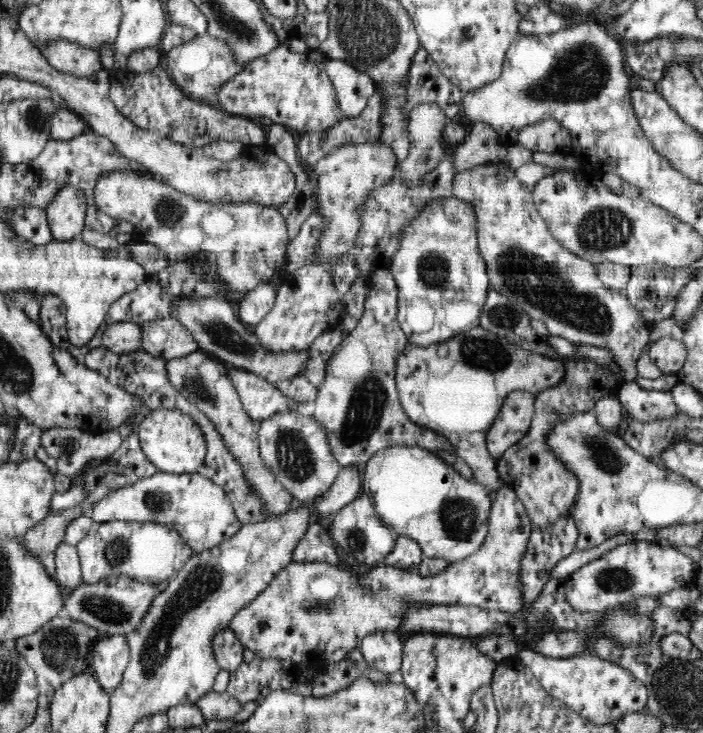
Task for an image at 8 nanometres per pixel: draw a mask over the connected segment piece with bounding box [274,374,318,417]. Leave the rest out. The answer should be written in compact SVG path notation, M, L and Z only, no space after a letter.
M294 374L294 378L282 380L282 382L278 382L274 386L291 400L299 402L296 409L297 413L308 417L313 416L318 388L312 382L309 382L303 374Z

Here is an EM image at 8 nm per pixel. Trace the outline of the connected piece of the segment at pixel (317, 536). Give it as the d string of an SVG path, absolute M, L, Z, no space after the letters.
M319 523L308 525L291 556L291 562L311 563L314 561L336 566L340 564L333 538Z

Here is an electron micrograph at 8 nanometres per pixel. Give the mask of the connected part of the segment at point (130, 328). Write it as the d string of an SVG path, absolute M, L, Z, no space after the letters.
M115 322L108 325L102 339L103 346L115 354L141 350L141 326L134 322Z

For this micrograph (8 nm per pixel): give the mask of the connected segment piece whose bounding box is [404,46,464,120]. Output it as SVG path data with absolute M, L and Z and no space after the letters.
M421 46L412 60L408 74L404 111L409 112L417 104L434 103L440 105L448 120L452 120L460 112L463 95L458 86L444 76L430 53Z

